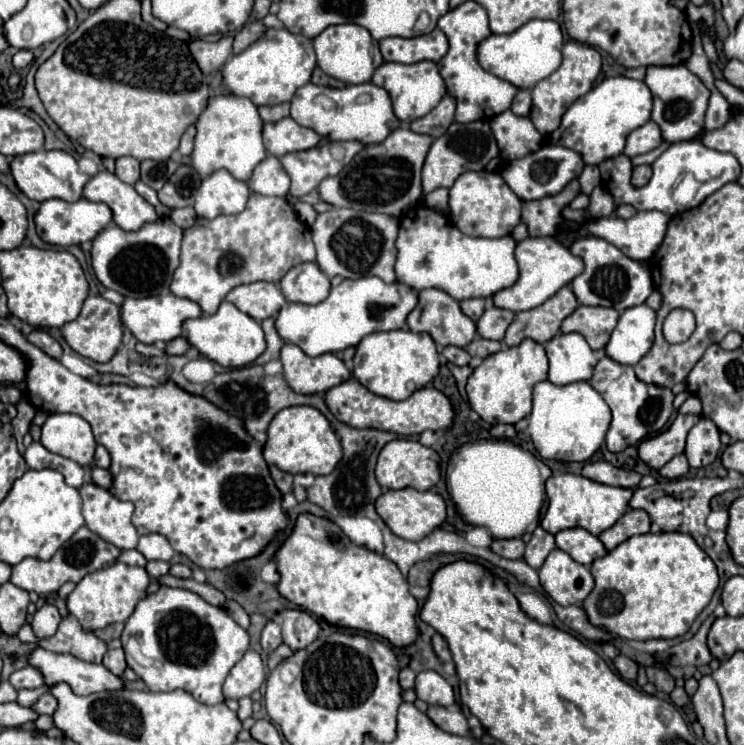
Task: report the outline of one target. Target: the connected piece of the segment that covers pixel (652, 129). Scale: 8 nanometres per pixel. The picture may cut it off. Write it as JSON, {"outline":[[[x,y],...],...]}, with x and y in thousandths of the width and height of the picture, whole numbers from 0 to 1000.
{"outline":[[[871,161],[866,169],[855,172],[855,174],[844,183],[839,207],[849,212],[849,209],[858,209],[858,207],[866,207],[866,204],[879,201],[879,199],[884,199],[887,193],[890,193],[890,177],[887,177],[887,172],[884,172],[882,164]]]}

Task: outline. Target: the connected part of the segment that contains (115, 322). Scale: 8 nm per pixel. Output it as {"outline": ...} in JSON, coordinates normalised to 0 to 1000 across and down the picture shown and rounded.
{"outline":[[[120,396],[113,403],[110,419],[105,421],[102,430],[86,435],[83,440],[83,451],[91,459],[91,464],[97,470],[102,470],[105,475],[126,483],[126,486],[145,486],[153,472],[159,470],[161,459],[164,459],[164,432],[161,432],[161,413],[151,405],[145,405],[137,396]]]}

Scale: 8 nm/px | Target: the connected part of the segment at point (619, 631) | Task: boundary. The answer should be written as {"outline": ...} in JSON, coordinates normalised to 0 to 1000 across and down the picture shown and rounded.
{"outline":[[[917,714],[860,717],[839,725],[833,733],[804,749],[793,760],[798,773],[798,792],[782,808],[790,832],[833,856],[844,859],[876,859],[876,856],[911,856],[925,848],[933,830],[952,813],[962,787],[965,768],[954,746],[933,728],[930,719]]]}

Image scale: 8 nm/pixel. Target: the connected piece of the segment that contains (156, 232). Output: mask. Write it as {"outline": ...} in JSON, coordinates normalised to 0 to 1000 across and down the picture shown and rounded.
{"outline":[[[228,293],[196,298],[183,311],[169,311],[159,303],[145,303],[124,322],[121,336],[124,360],[129,365],[129,373],[142,387],[164,392],[164,397],[194,400],[226,395],[231,368],[239,357],[242,325],[245,325],[245,306],[239,306]]]}

